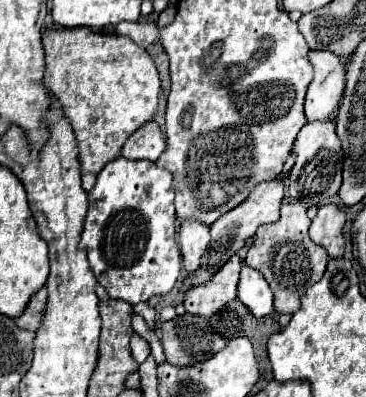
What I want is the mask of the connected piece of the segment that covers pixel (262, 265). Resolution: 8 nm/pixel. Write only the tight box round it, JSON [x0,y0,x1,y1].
[245,203,329,313]

